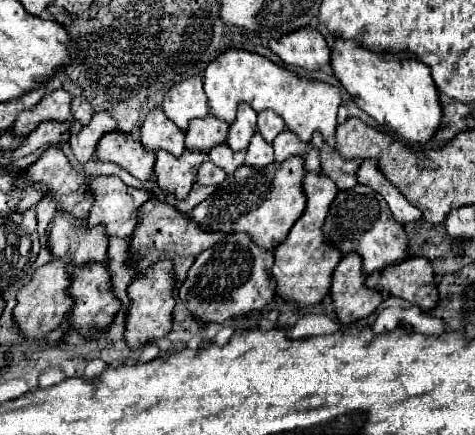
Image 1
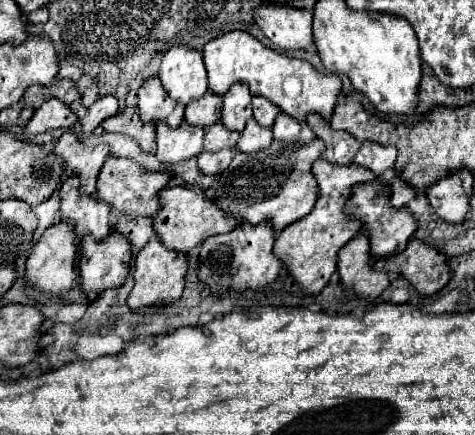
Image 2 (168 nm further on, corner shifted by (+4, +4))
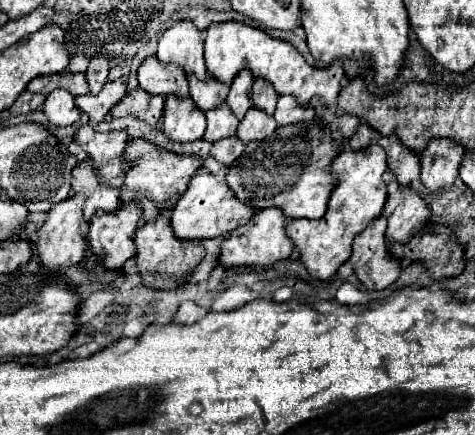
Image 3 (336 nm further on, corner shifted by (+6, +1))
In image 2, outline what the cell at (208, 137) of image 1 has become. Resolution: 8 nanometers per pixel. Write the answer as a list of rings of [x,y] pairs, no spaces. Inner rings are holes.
[[[207,91],[201,99],[191,101],[191,105],[187,103],[185,119],[191,125],[201,125],[201,127],[209,127],[211,123],[219,121],[221,119],[221,97]]]

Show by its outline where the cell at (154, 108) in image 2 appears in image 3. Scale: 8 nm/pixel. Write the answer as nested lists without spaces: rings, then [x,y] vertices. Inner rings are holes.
[[[155,56],[147,58],[139,66],[137,80],[141,90],[149,92],[149,96],[177,96],[181,100],[189,98],[187,78],[183,70],[175,64],[161,64]]]

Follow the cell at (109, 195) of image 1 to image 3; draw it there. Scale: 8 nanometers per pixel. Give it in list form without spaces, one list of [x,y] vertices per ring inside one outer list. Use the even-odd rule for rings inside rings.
[[[133,140],[125,152],[123,158],[131,168],[123,176],[123,186],[127,190],[133,190],[137,194],[145,194],[147,200],[151,200],[159,210],[171,210],[179,198],[179,194],[185,192],[191,176],[201,168],[201,160],[195,156],[177,156],[165,150],[155,148],[147,140]]]

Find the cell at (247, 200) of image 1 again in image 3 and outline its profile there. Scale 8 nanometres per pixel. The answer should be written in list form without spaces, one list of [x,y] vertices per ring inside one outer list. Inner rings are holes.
[[[289,124],[279,126],[273,136],[251,142],[227,172],[227,186],[239,202],[249,204],[255,212],[265,208],[281,208],[285,218],[321,218],[333,190],[333,178],[327,166],[337,156],[331,132],[325,124]]]

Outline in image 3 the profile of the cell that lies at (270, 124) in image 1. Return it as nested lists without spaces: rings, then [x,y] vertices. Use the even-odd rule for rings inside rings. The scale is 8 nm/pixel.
[[[257,78],[255,84],[253,84],[253,94],[251,94],[251,98],[253,98],[253,104],[255,104],[257,108],[261,108],[265,114],[273,114],[273,110],[275,110],[275,106],[277,106],[277,94],[275,94],[275,90],[271,88],[269,82]]]

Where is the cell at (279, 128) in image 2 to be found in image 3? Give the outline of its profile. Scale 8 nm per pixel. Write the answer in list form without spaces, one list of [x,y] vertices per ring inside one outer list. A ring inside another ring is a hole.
[[[281,96],[277,102],[277,110],[275,110],[275,120],[279,126],[285,124],[311,124],[315,120],[315,112],[309,106],[299,106],[295,102],[293,96]]]

